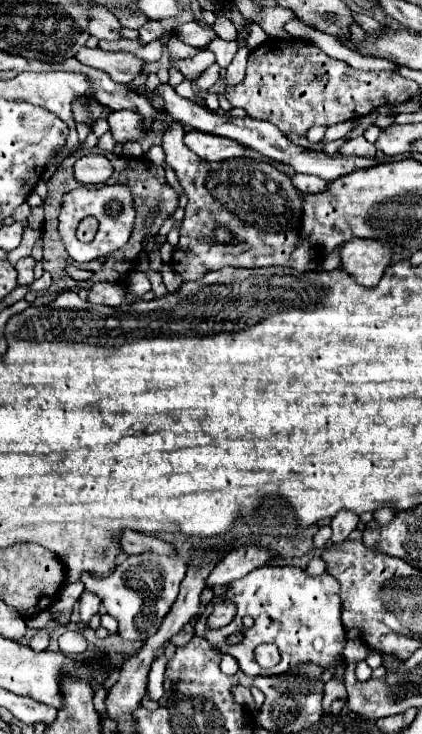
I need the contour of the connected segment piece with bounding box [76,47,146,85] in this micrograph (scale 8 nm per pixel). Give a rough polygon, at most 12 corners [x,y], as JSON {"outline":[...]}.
{"outline":[[82,47],[76,59],[106,71],[118,83],[132,83],[146,61],[132,53]]}

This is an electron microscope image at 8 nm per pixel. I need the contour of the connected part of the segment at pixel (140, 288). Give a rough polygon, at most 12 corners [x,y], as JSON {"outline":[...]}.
{"outline":[[134,271],[128,287],[134,294],[151,290],[146,273]]}

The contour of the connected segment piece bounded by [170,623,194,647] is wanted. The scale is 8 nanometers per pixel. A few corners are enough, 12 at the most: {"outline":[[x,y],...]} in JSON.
{"outline":[[188,623],[170,639],[176,647],[186,645],[194,637],[194,627]]}

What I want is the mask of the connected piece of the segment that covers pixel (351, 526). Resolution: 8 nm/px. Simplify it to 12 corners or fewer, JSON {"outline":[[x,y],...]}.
{"outline":[[340,511],[332,519],[332,543],[342,543],[360,517]]}

